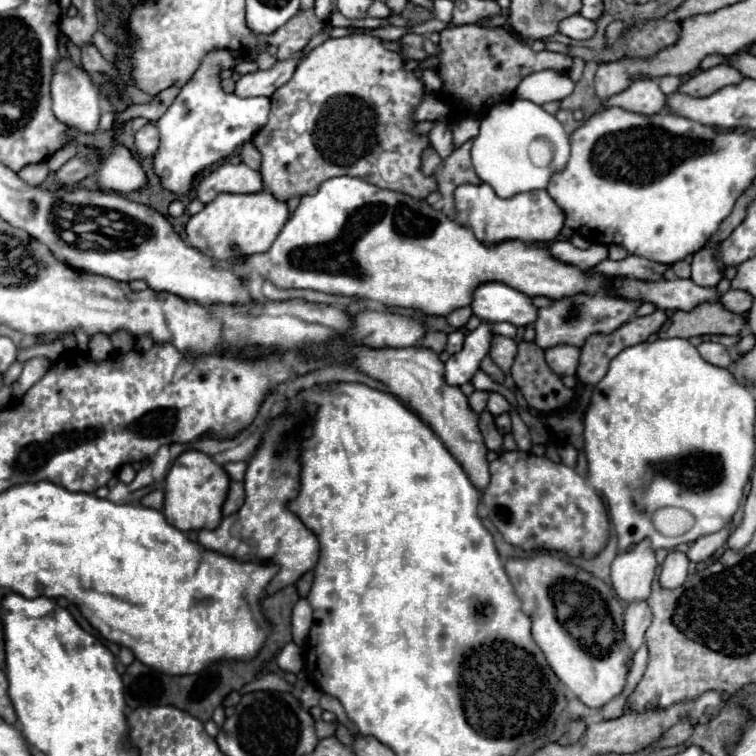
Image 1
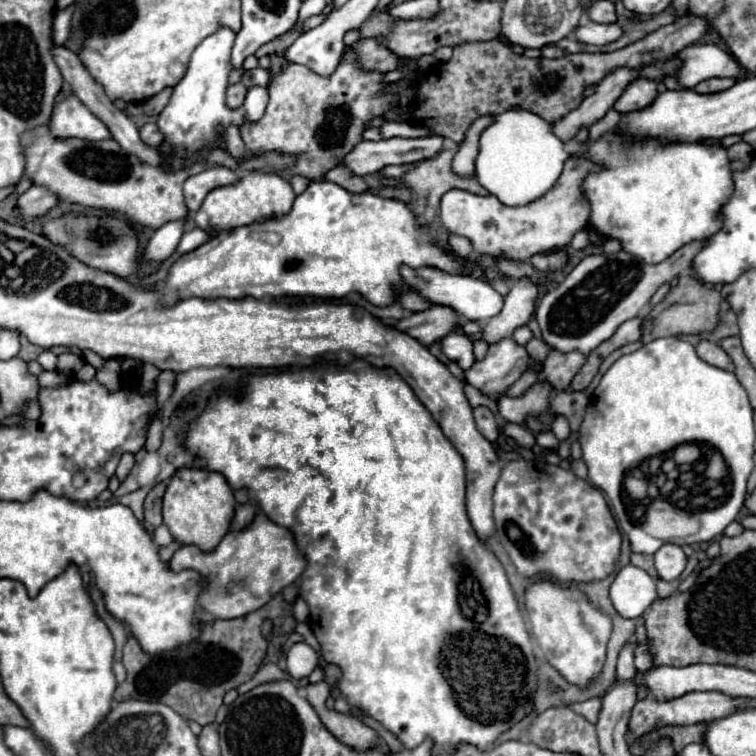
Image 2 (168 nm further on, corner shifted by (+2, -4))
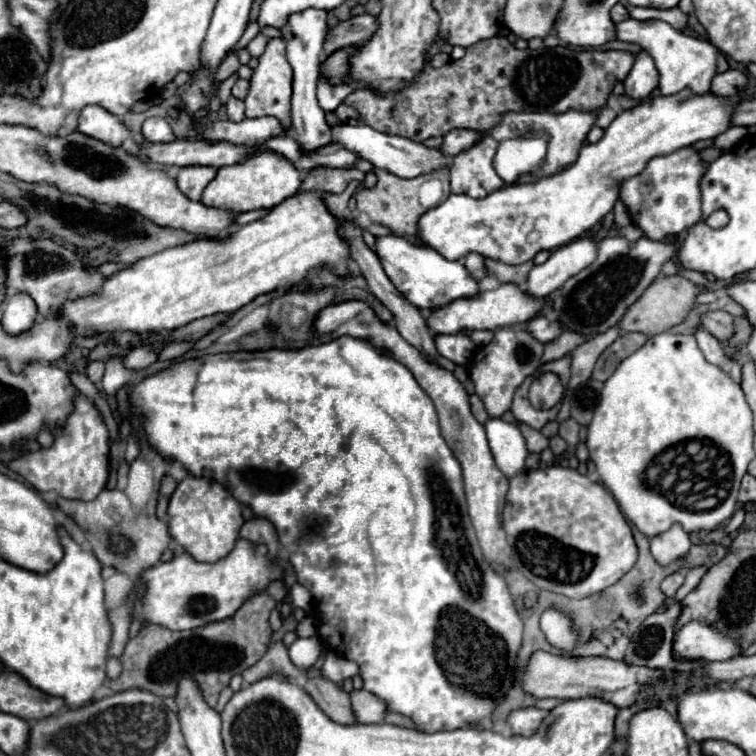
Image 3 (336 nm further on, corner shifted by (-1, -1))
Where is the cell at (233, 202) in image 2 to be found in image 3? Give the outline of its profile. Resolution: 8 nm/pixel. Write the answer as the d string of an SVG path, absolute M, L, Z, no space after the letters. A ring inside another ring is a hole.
M263 151L259 155L249 157L245 163L219 167L217 177L205 187L201 201L209 207L217 207L229 213L271 209L289 199L291 195L295 195L299 185L301 185L299 171L285 157L273 151Z

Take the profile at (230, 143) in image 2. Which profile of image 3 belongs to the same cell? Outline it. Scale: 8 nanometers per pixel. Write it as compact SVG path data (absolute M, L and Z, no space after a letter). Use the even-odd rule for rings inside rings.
M229 97L225 107L227 107L227 119L233 119L233 123L237 123L237 119L245 119L245 115L243 115L243 101L239 101L235 97Z

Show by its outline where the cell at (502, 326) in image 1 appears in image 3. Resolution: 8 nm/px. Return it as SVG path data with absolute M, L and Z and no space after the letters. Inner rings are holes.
M533 317L533 319L525 325L525 329L527 329L537 341L541 341L541 343L549 343L549 341L553 341L555 337L559 337L559 333L561 333L559 323L557 323L557 321L549 321L547 317Z

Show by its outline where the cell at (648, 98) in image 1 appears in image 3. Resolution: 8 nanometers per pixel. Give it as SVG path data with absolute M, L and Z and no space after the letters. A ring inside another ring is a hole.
M641 51L635 57L635 65L631 69L631 73L627 75L627 79L623 81L625 85L625 95L631 99L647 99L651 95L653 89L657 89L659 85L659 73L655 69L655 63L651 59L649 53Z

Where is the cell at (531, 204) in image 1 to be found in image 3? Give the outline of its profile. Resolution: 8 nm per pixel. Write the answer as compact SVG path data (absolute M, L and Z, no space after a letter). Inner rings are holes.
M689 89L677 95L657 95L651 101L619 113L597 143L583 145L577 161L555 175L527 185L501 187L483 199L473 199L463 193L449 195L447 201L429 209L419 219L419 243L433 247L451 261L475 251L509 265L531 261L535 253L545 249L555 251L583 237L583 233L591 231L613 211L617 183L641 173L649 159L725 133L741 101L741 95L695 95Z

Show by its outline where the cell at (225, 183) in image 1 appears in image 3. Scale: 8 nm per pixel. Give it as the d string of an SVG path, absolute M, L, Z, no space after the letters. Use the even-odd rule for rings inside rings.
M181 167L177 169L179 189L193 201L201 199L203 189L215 179L217 167Z

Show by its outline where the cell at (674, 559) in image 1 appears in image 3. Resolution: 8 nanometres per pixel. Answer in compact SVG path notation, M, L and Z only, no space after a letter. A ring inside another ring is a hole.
M673 525L669 531L651 539L651 553L661 565L671 565L673 561L685 557L689 547L689 535L681 529L681 525Z

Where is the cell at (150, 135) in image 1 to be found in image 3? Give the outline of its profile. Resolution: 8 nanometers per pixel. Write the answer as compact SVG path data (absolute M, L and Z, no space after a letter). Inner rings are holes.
M149 117L143 123L143 137L151 143L169 143L175 139L175 133L163 117Z

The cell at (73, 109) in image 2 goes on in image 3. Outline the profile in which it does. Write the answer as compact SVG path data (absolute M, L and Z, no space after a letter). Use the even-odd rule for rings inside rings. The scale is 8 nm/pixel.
M87 105L81 111L77 131L93 139L105 141L113 147L119 147L117 143L123 143L129 137L129 129L115 115L111 115L107 109L97 105Z

